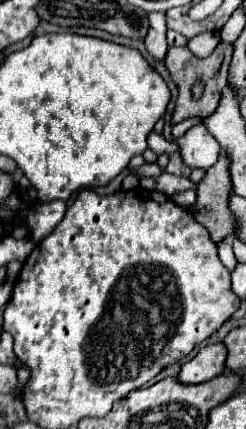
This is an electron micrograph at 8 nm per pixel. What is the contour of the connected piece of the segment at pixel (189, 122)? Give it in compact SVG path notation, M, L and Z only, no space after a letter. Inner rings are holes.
M191 117L191 119L185 119L185 121L181 121L181 123L177 123L177 125L173 125L171 127L171 139L177 139L177 137L181 137L189 127L193 127L193 125L197 125L197 123L201 123L203 119L199 119L199 117Z

